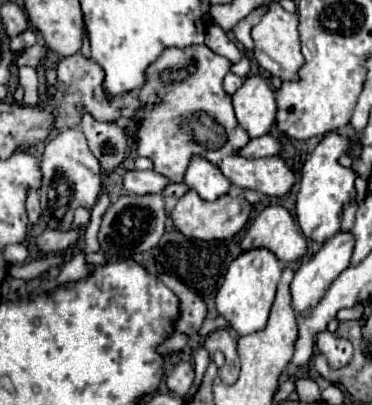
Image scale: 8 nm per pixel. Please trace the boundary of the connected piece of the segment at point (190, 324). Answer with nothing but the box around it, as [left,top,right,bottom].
[159,274,207,332]

